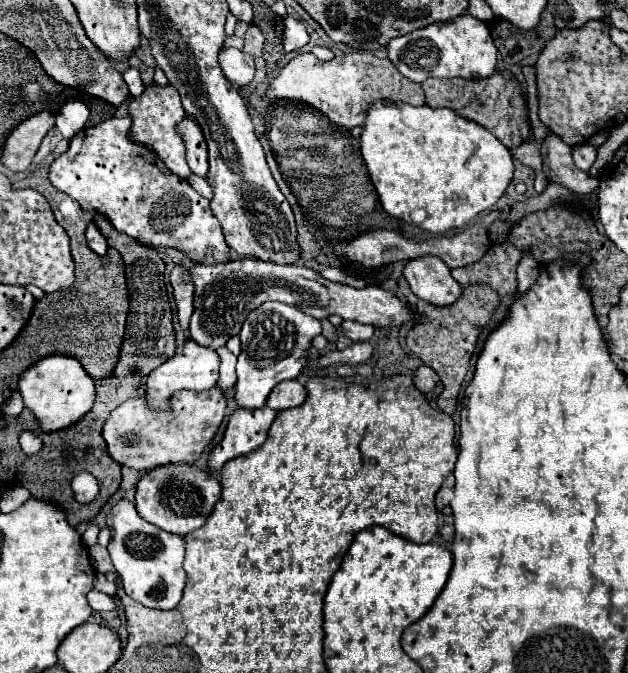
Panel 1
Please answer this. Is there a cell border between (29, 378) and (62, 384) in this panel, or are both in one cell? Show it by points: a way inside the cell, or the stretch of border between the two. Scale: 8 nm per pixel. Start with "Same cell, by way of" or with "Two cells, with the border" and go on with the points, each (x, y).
Same cell, by way of (46, 382)

